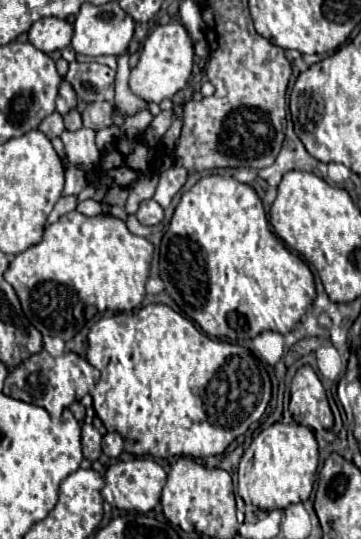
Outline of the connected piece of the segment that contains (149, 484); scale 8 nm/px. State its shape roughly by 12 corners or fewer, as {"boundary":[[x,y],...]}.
{"boundary":[[152,459],[106,469],[102,497],[116,509],[148,513],[166,471]]}

